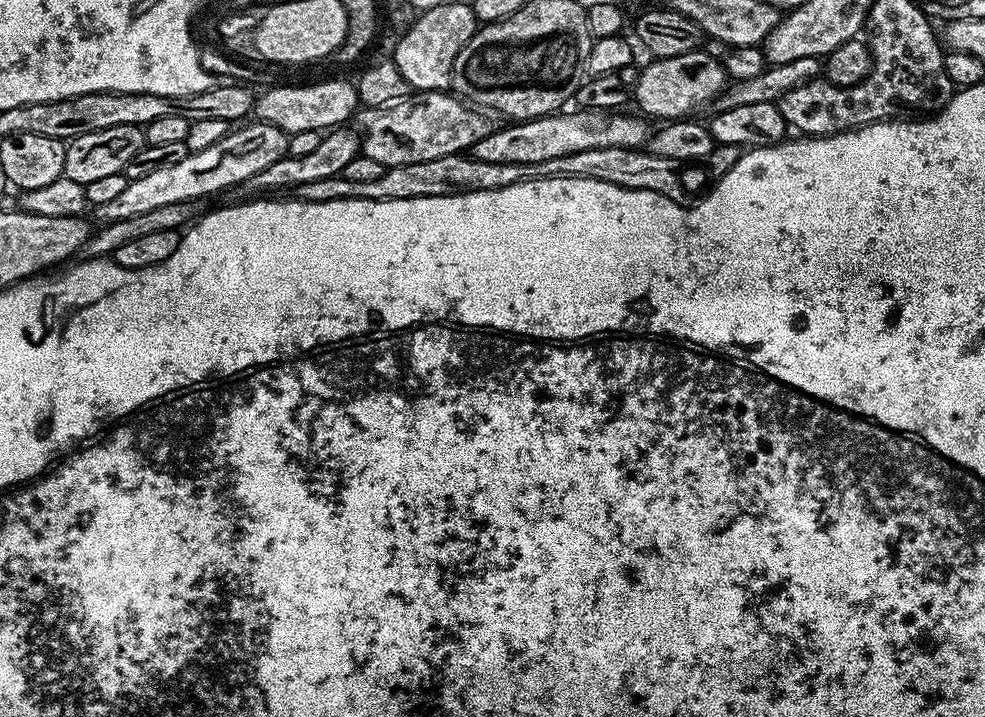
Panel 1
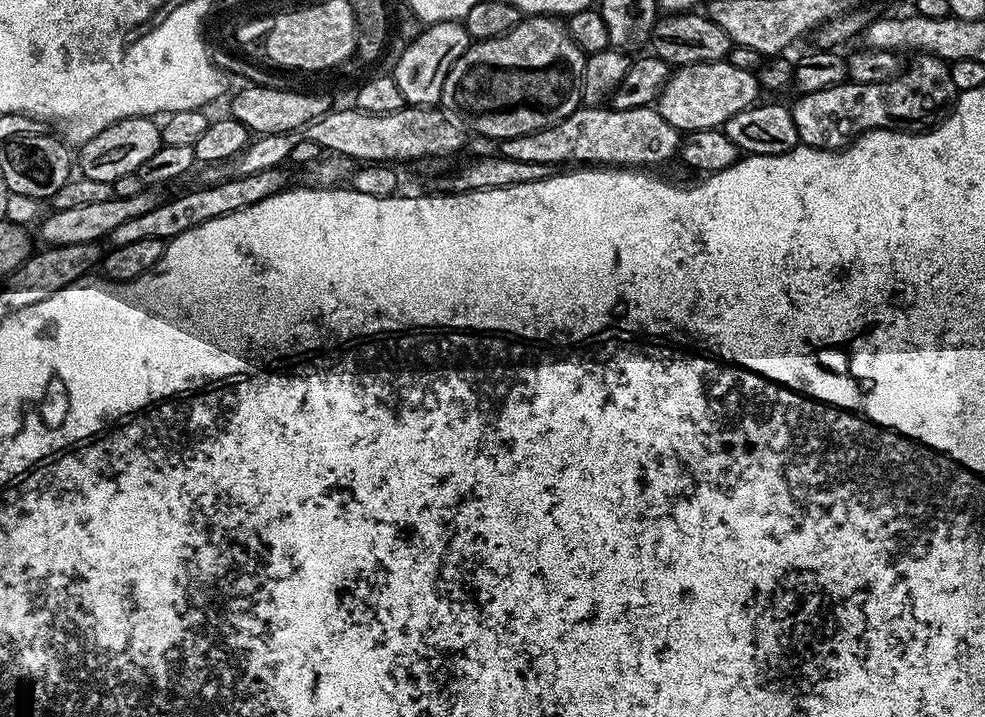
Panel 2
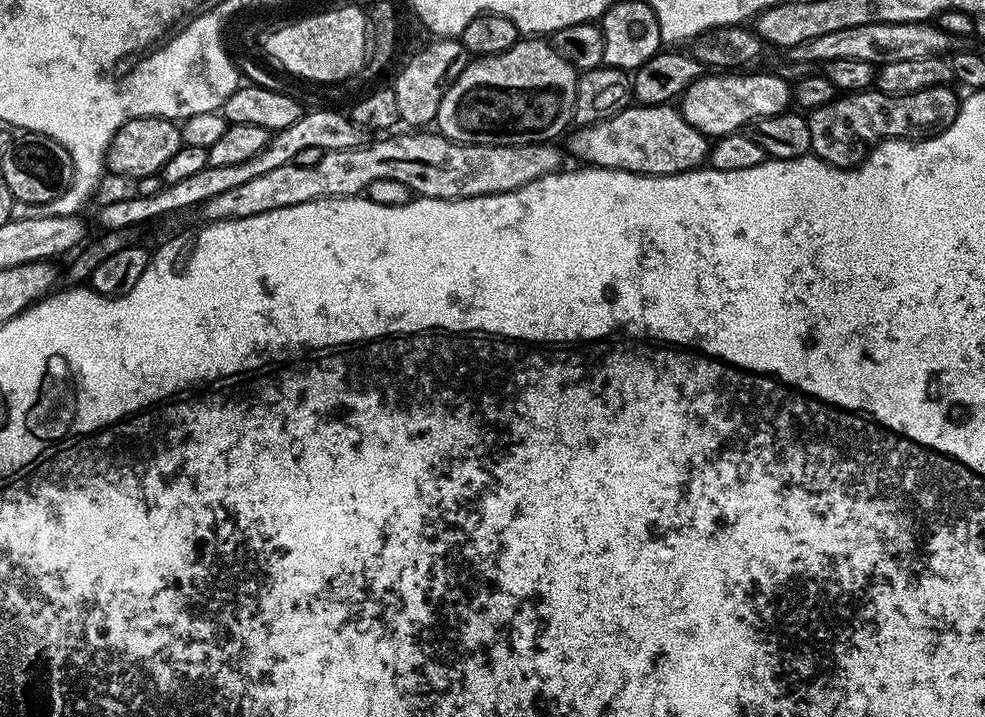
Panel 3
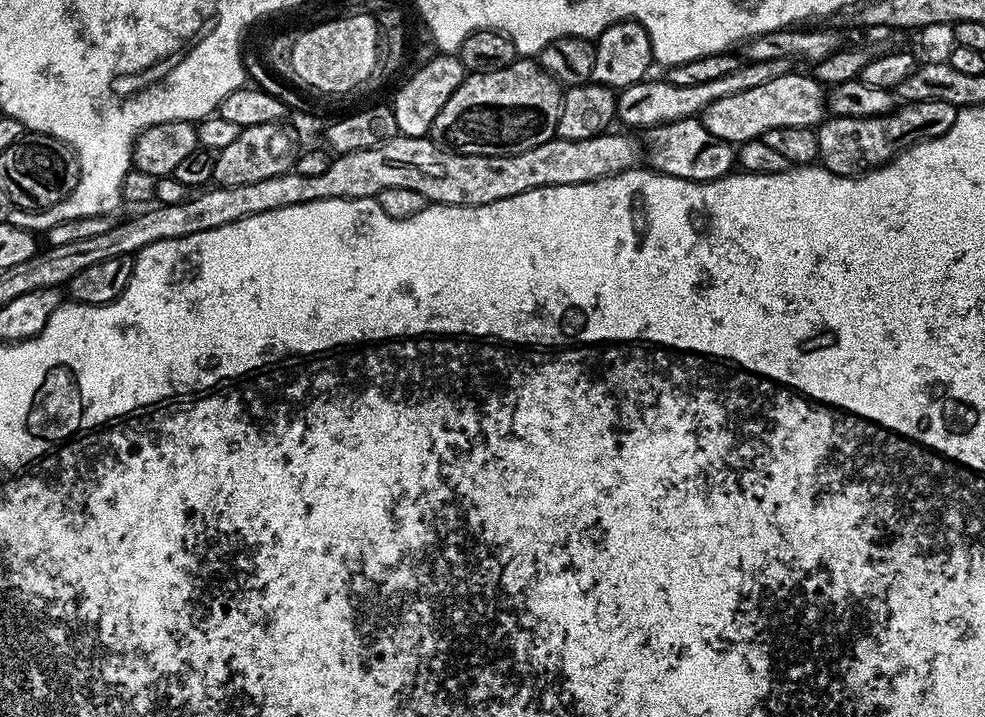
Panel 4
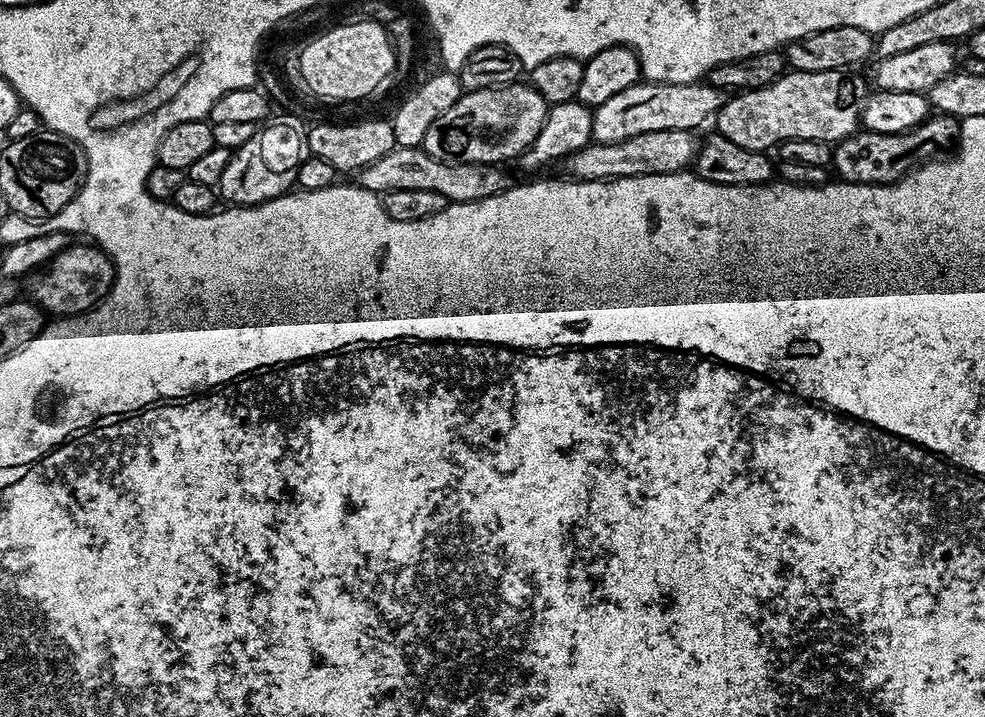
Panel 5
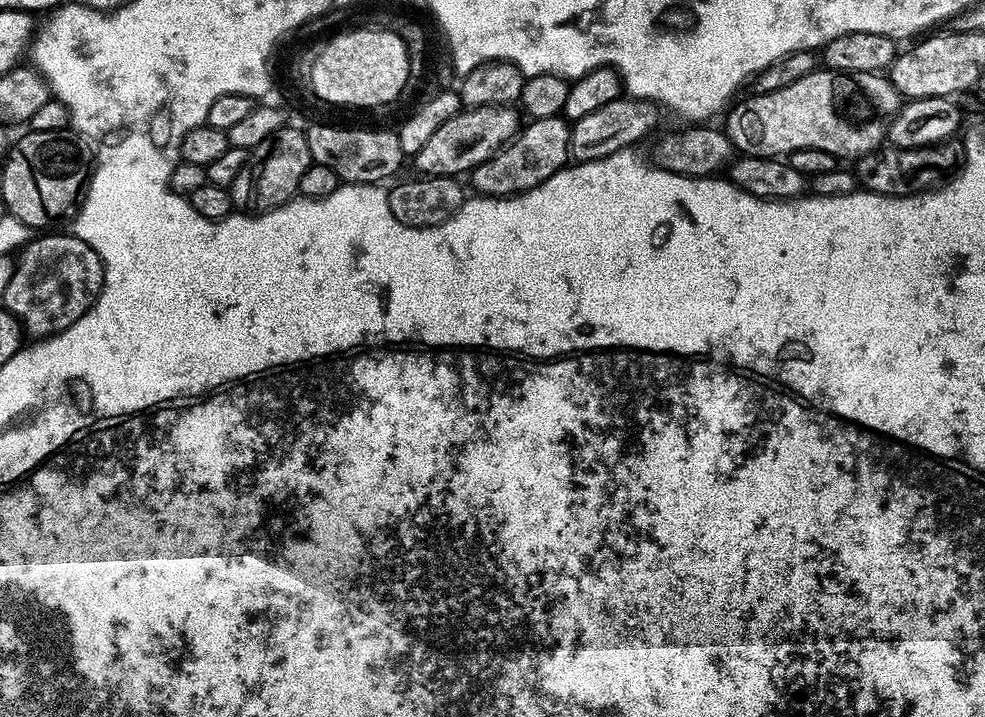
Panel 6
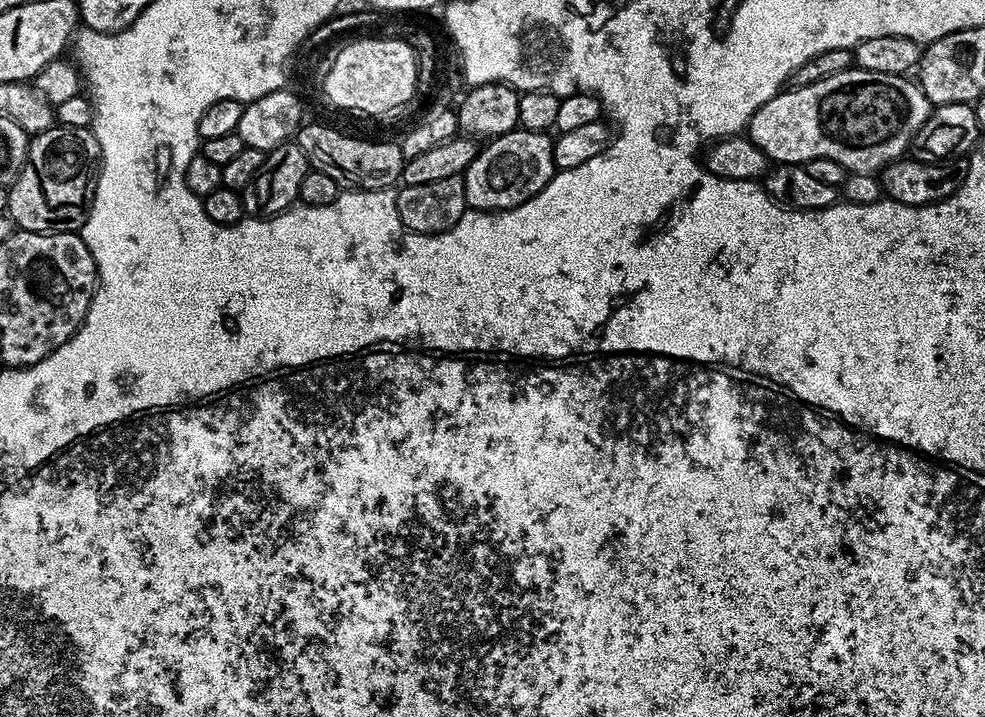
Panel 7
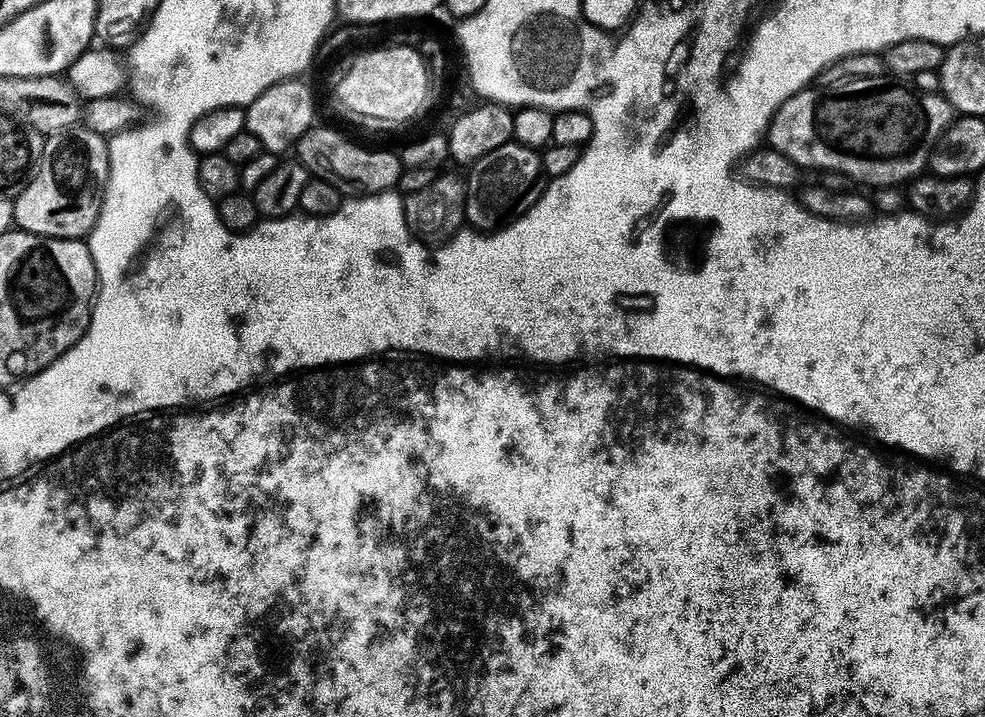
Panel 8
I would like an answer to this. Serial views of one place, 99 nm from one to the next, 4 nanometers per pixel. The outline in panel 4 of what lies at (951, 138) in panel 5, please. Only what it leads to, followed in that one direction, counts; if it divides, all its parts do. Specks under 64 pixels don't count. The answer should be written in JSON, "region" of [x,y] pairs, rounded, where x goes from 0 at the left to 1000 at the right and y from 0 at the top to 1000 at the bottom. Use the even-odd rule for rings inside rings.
{"region":[[[928,142],[915,144],[898,162],[884,162],[874,167],[838,166],[828,179],[831,227],[852,245],[875,245],[886,234],[904,227],[913,212],[960,187],[964,176],[969,176],[972,155],[969,148],[964,148],[964,142]]]}

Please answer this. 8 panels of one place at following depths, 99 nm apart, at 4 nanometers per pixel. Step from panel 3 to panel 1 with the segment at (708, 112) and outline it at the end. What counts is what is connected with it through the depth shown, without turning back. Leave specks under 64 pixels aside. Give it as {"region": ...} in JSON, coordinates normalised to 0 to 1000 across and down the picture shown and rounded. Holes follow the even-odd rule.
{"region":[[[714,70],[684,81],[666,81],[658,88],[662,89],[649,96],[644,145],[655,163],[667,162],[670,170],[702,163],[714,145],[722,146],[737,121],[734,88]]]}

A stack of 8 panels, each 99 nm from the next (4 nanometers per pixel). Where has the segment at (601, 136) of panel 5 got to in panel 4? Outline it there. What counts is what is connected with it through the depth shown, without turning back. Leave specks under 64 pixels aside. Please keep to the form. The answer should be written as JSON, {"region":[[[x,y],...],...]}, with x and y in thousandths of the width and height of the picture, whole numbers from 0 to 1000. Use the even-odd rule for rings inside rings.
{"region":[[[786,81],[784,86],[770,86],[765,84],[754,88],[752,95],[745,98],[742,103],[710,117],[710,120],[684,120],[677,109],[670,109],[670,112],[655,109],[649,117],[632,124],[626,132],[625,160],[628,172],[639,173],[639,176],[634,176],[637,176],[639,180],[650,179],[649,181],[666,179],[669,173],[679,173],[685,167],[695,167],[702,162],[710,163],[714,158],[715,151],[721,148],[721,142],[729,142],[729,137],[741,137],[741,131],[753,131],[753,126],[766,126],[770,120],[776,119],[777,114],[786,114],[786,109],[794,109],[800,100],[805,99],[805,95],[805,85],[798,81]]]}

